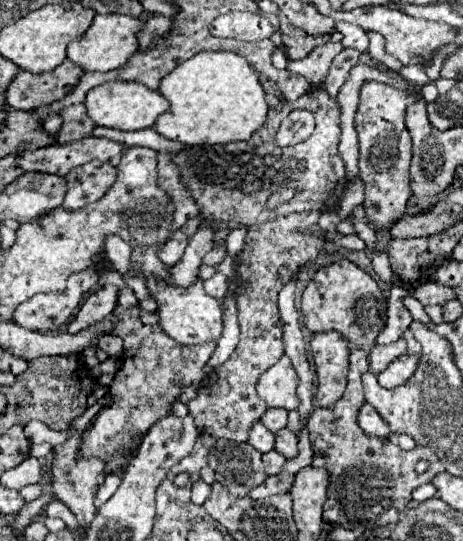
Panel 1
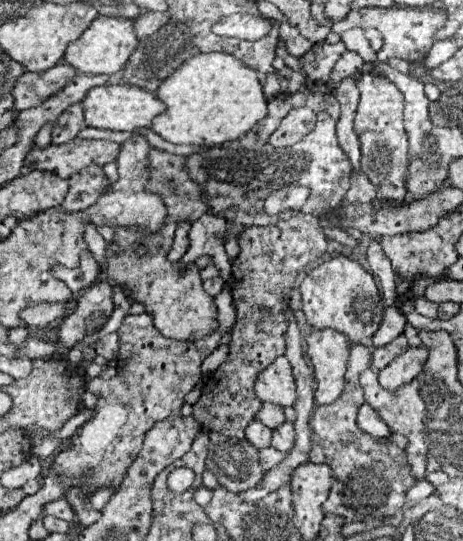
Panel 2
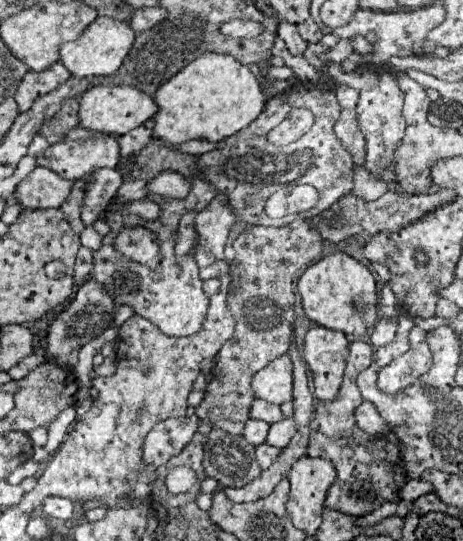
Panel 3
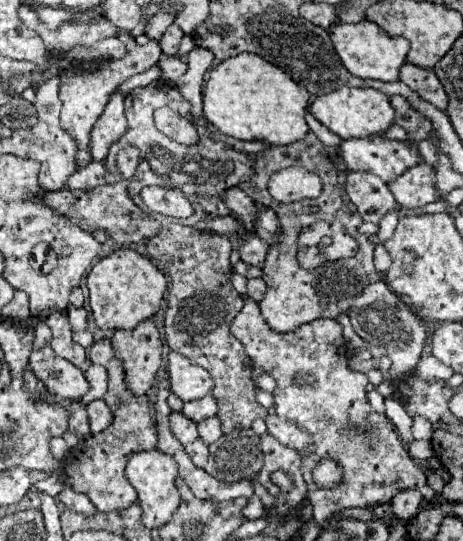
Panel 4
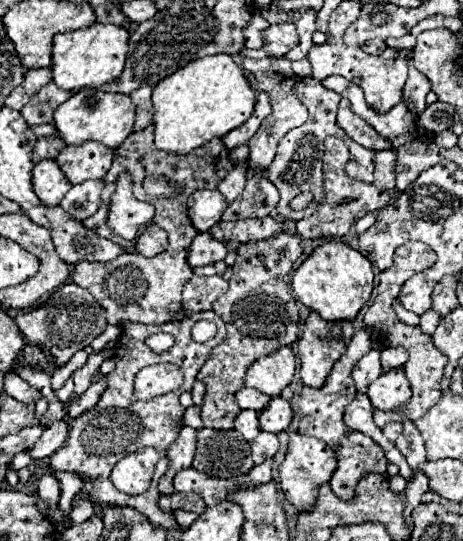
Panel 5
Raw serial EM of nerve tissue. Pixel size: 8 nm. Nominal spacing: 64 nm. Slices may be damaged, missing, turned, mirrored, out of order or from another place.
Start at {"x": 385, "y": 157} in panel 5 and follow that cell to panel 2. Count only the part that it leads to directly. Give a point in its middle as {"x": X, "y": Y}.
{"x": 361, "y": 191}

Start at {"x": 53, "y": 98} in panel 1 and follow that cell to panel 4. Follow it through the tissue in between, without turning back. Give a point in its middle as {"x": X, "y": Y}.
{"x": 425, "y": 84}

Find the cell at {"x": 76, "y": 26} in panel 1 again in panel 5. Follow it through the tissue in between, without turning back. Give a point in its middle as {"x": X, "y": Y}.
{"x": 31, "y": 25}

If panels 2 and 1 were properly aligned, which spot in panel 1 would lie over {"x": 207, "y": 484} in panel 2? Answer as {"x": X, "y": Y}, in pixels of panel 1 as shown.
{"x": 207, "y": 484}

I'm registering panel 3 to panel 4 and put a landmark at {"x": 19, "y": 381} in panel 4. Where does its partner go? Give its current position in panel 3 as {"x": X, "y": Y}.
{"x": 443, "y": 381}

